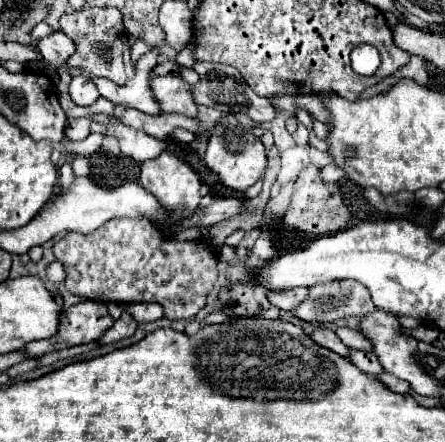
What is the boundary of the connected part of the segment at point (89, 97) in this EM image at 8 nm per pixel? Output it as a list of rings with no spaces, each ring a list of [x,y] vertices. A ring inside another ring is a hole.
[[[75,76],[69,85],[69,94],[75,104],[89,106],[99,98],[99,92],[93,84],[93,80],[87,80],[83,76]]]

